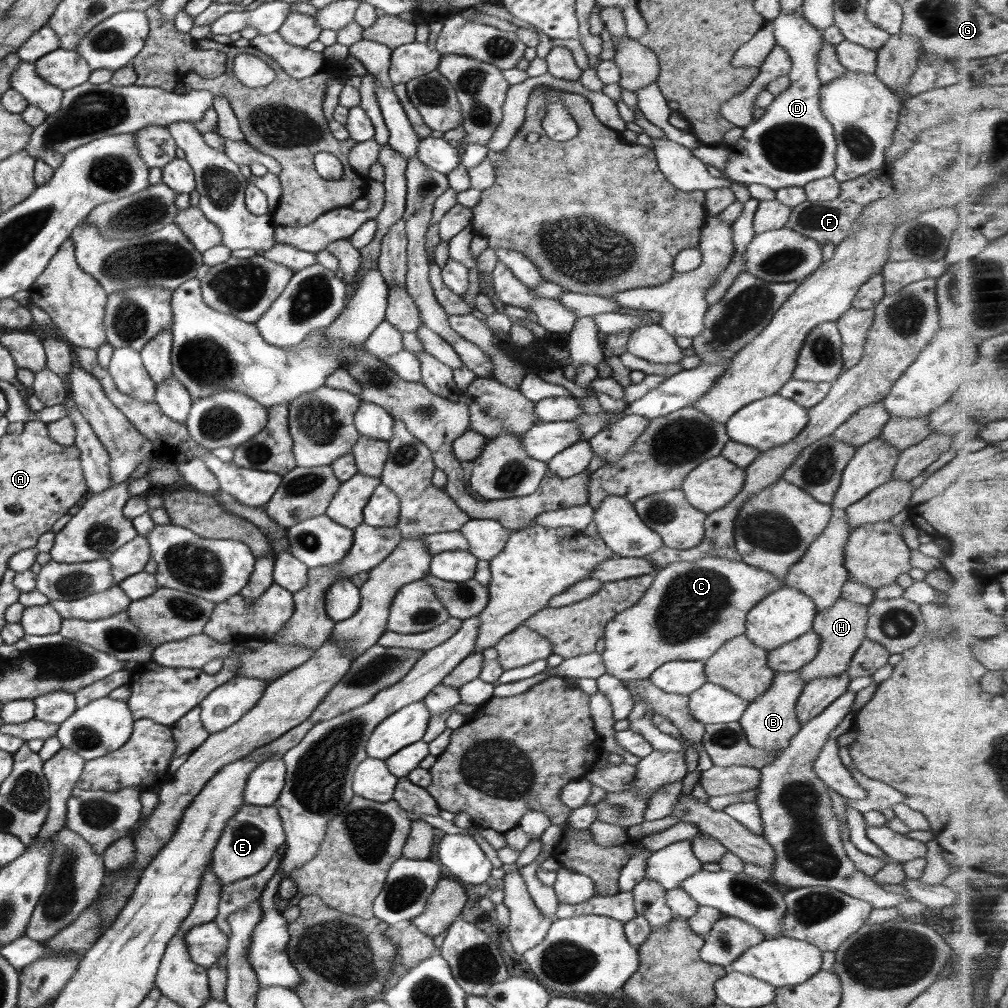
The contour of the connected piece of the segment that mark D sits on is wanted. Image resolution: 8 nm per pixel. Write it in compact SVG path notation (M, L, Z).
M781 12L772 20L773 35L776 45L784 48L791 60L791 71L787 74L791 85L782 94L774 97L770 106L765 109L766 113L758 120L753 120L748 126L743 127L742 136L732 147L728 147L728 162L722 176L730 179L733 183L761 184L769 186L775 191L786 187L803 187L812 182L812 179L832 176L836 168L837 142L834 136L833 126L826 120L819 107L819 88L822 82L816 74L818 52L822 48L822 33L816 29L802 14L790 14Z

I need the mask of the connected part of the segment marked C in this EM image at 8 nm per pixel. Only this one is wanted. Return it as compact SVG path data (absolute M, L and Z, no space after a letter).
M706 556L696 562L678 561L656 570L652 584L642 598L605 626L605 649L601 653L606 673L620 680L640 680L670 661L707 661L727 640L745 634L748 611L765 596L782 588L771 572L750 566L741 560Z

